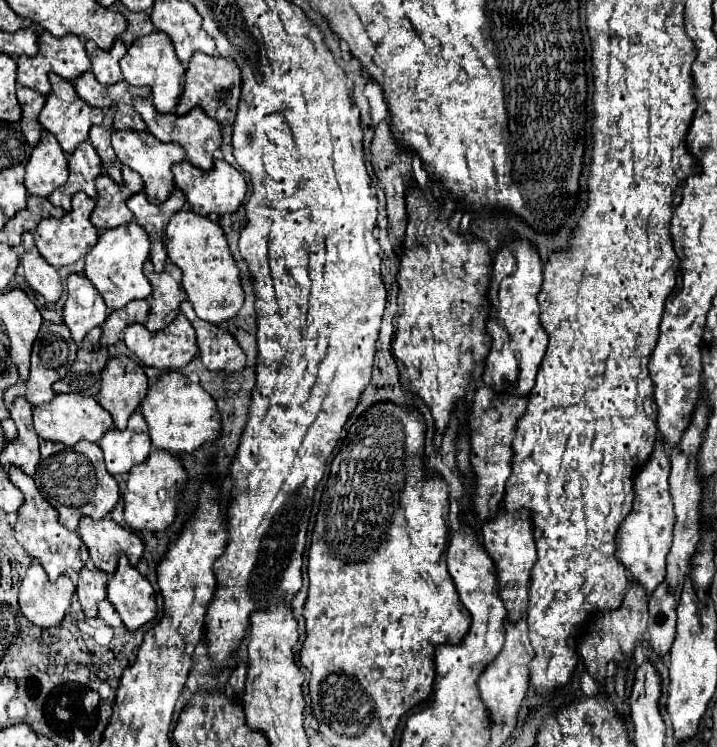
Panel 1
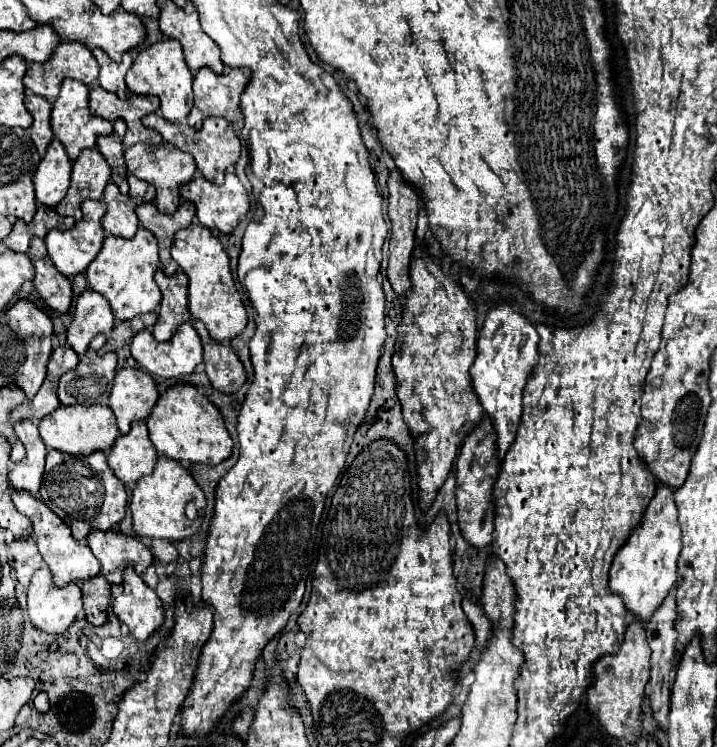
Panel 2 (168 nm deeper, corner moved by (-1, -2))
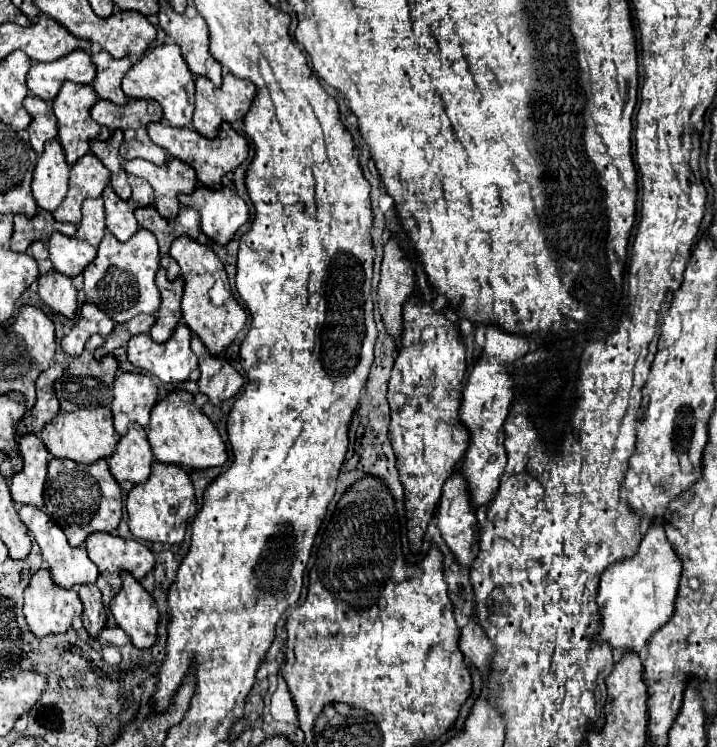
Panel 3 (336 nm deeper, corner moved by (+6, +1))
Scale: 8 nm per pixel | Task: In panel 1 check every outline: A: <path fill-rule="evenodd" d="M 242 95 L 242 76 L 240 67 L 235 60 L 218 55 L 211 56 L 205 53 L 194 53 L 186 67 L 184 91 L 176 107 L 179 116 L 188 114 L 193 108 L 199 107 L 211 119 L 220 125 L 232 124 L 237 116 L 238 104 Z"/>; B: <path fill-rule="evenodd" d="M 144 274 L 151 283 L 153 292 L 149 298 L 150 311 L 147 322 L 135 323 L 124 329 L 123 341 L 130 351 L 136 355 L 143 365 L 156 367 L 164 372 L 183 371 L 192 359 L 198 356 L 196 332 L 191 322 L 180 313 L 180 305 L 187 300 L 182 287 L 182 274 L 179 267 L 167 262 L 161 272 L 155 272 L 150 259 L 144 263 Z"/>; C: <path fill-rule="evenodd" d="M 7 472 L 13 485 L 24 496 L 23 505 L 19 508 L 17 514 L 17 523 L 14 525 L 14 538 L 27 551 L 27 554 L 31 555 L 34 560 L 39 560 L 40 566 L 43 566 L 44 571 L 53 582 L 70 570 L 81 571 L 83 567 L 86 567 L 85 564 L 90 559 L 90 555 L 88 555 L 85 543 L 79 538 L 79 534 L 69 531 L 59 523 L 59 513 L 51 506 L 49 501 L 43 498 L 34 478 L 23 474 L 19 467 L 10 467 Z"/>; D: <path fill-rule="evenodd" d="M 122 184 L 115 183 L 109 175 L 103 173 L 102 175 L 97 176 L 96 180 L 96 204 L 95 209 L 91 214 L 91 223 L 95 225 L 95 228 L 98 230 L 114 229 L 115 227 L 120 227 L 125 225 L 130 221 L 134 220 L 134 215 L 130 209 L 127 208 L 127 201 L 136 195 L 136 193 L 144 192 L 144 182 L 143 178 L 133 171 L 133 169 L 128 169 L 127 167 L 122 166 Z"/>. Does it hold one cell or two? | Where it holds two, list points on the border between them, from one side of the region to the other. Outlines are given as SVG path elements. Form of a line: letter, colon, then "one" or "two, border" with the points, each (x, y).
A: one
B: two, border (179, 311), (176, 317), (161, 330), (152, 332), (144, 324)
C: one
D: one

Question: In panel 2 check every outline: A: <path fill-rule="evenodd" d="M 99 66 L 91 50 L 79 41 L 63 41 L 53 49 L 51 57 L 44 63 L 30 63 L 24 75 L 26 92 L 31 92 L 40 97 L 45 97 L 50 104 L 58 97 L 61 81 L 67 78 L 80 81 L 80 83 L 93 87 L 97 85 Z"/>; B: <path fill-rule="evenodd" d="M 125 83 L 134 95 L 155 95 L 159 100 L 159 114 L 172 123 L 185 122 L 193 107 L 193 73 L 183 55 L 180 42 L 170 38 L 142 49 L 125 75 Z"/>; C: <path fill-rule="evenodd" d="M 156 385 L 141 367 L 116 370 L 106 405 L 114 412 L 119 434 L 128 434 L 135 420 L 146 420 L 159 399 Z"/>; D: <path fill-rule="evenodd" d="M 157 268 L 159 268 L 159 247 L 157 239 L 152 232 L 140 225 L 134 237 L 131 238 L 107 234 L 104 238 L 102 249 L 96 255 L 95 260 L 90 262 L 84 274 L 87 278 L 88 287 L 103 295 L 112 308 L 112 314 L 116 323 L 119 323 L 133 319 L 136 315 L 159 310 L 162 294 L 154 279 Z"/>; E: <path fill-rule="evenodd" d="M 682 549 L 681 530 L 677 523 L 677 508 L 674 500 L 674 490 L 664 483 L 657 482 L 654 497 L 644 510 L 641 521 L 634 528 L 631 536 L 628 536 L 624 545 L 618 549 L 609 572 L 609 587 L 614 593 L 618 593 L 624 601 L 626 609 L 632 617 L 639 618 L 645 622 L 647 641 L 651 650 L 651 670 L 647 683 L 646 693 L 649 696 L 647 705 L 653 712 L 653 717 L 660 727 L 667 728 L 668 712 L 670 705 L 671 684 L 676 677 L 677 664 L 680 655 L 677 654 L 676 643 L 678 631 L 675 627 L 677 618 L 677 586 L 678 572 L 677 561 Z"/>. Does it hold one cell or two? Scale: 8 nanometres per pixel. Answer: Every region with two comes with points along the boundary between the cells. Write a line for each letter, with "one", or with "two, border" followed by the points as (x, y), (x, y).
A: one
B: one
C: one
D: one
E: two, border (675, 584), (660, 603), (646, 622)

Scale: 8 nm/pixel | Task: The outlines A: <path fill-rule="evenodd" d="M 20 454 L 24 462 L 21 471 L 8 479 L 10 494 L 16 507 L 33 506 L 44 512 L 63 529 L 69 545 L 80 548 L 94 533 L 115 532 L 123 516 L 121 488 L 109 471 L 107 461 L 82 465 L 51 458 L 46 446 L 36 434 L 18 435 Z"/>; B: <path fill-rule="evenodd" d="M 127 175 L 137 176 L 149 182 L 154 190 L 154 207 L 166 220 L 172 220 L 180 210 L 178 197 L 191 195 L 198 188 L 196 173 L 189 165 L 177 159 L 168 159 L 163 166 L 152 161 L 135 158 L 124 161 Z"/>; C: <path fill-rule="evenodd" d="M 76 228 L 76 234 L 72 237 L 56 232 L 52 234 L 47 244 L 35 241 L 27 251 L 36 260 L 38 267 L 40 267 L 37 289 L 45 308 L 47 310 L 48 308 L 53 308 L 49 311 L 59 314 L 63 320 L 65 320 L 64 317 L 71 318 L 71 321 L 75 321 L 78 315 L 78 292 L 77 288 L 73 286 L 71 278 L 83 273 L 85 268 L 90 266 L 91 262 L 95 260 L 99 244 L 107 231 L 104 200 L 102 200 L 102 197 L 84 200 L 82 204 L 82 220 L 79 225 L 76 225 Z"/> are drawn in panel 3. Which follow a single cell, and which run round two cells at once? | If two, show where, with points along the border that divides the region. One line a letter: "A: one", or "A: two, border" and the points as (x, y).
A: two, border (51, 458), (47, 465), (47, 476), (43, 491), (44, 509)
B: one
C: two, border (47, 244), (51, 264), (58, 271), (71, 277)

